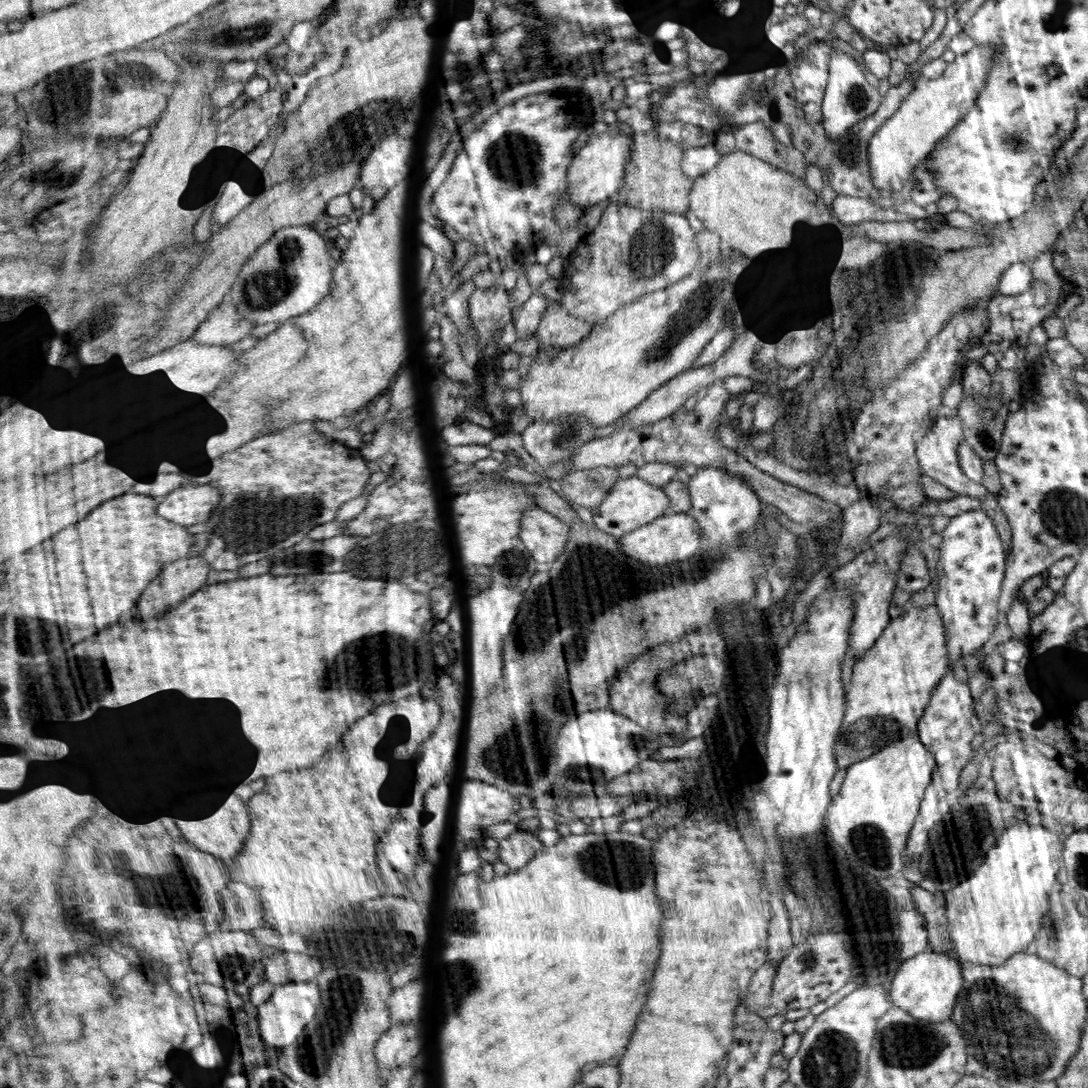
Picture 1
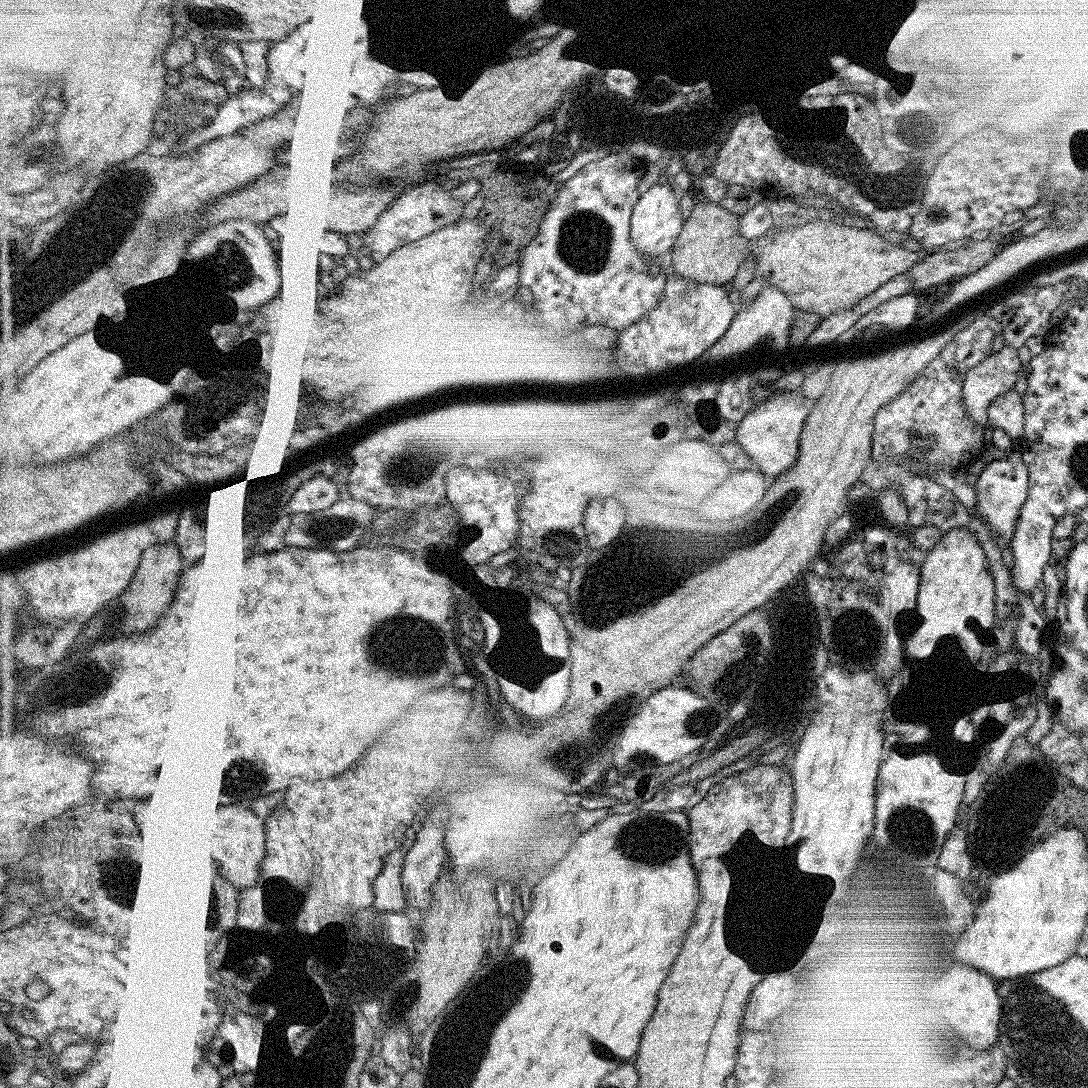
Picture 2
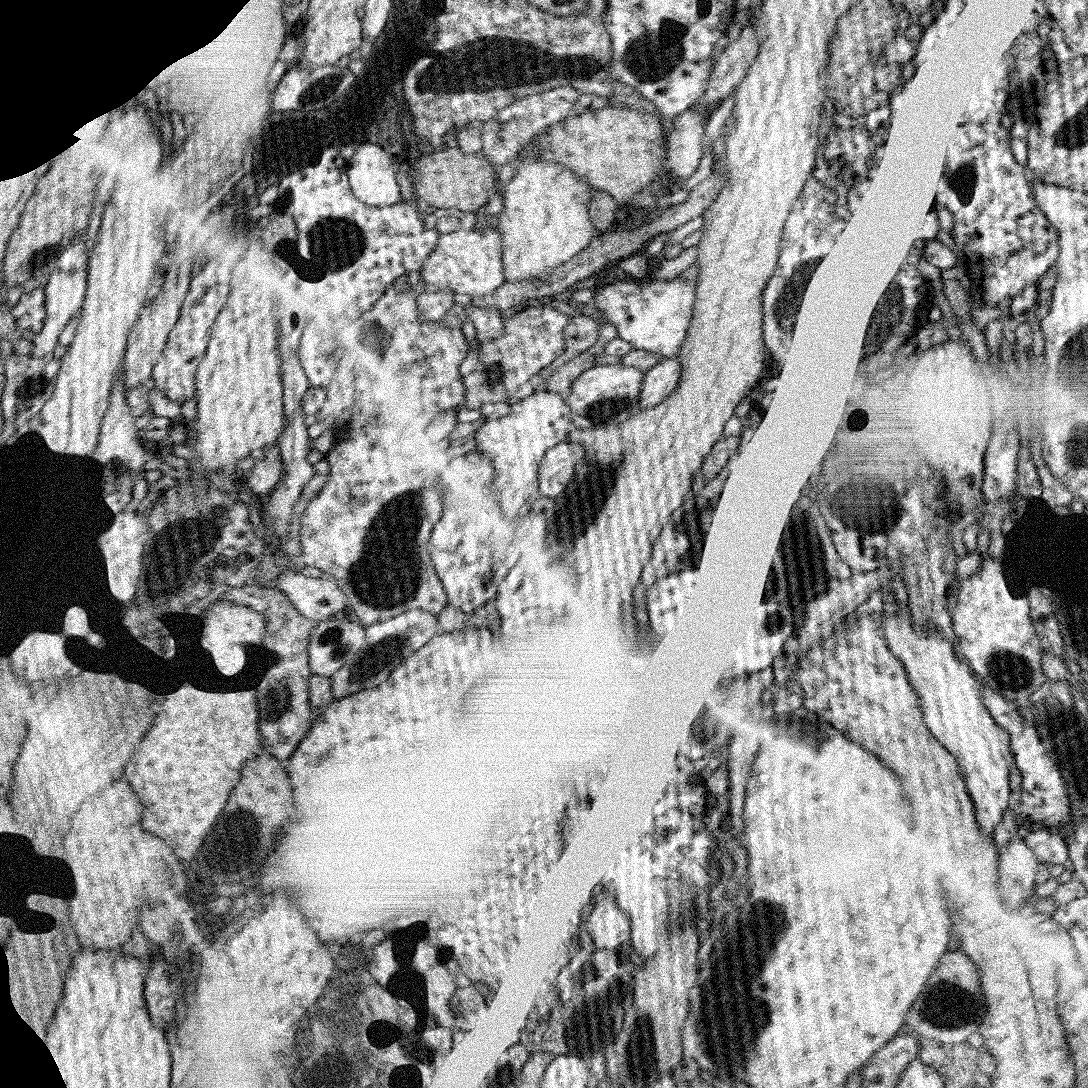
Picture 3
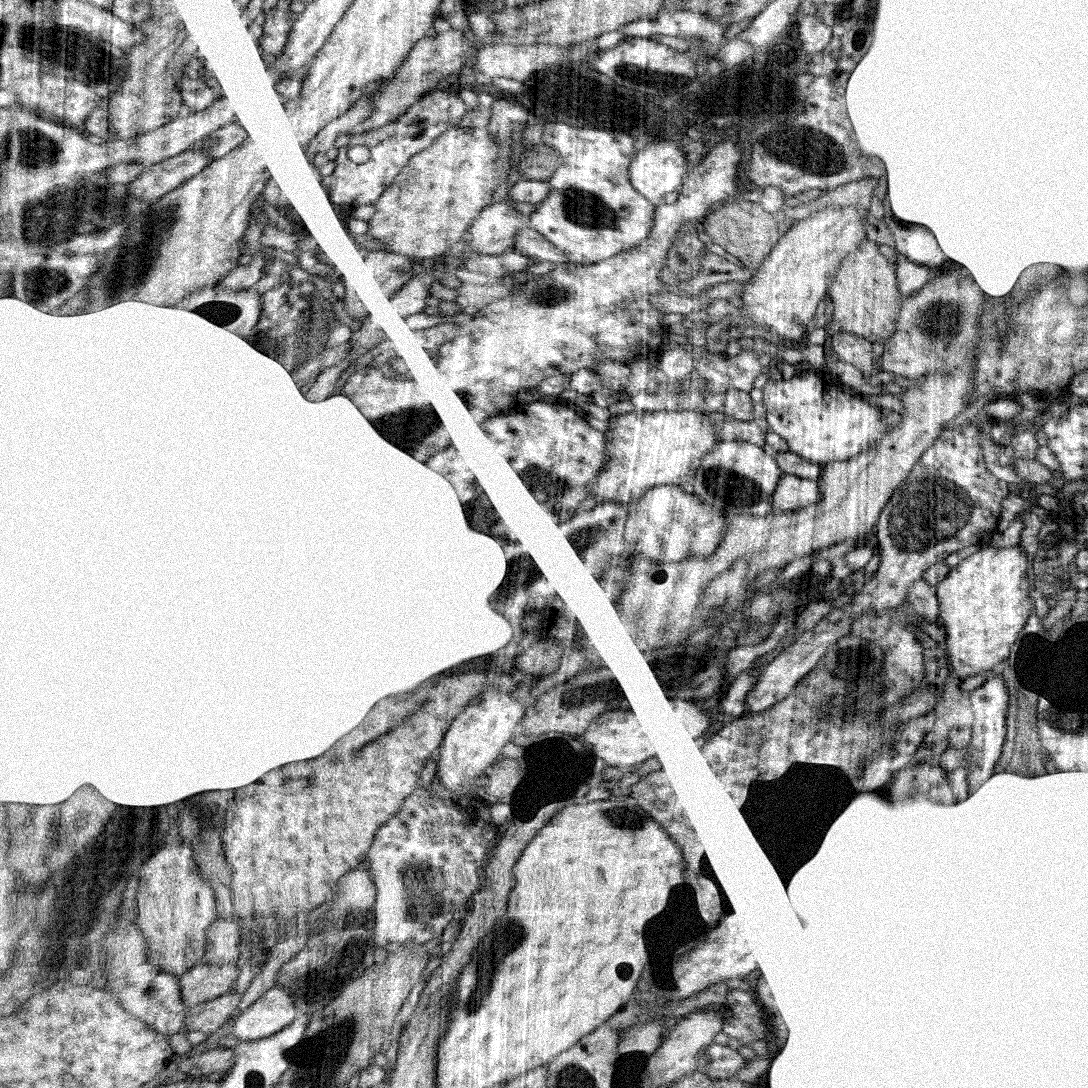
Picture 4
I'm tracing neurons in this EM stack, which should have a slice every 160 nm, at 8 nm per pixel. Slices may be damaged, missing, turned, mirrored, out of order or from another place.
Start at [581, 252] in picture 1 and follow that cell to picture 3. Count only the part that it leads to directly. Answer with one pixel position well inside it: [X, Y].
[468, 263]

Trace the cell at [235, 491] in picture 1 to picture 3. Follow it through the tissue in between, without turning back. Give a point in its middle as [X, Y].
[284, 672]

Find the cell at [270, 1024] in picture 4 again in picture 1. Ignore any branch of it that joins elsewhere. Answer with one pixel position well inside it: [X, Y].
[283, 1019]

